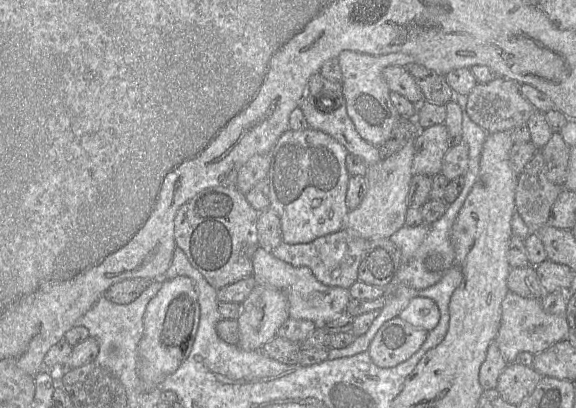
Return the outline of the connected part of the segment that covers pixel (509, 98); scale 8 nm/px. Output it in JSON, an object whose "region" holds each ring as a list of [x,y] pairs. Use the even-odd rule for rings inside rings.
{"region":[[[498,76],[488,83],[476,84],[467,96],[466,110],[471,120],[487,133],[496,133],[527,123],[537,109],[520,93],[520,83]]]}

